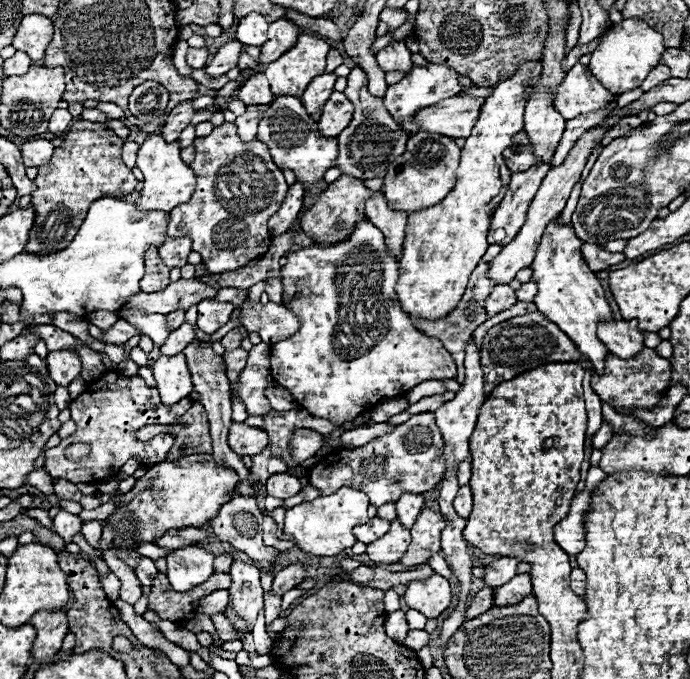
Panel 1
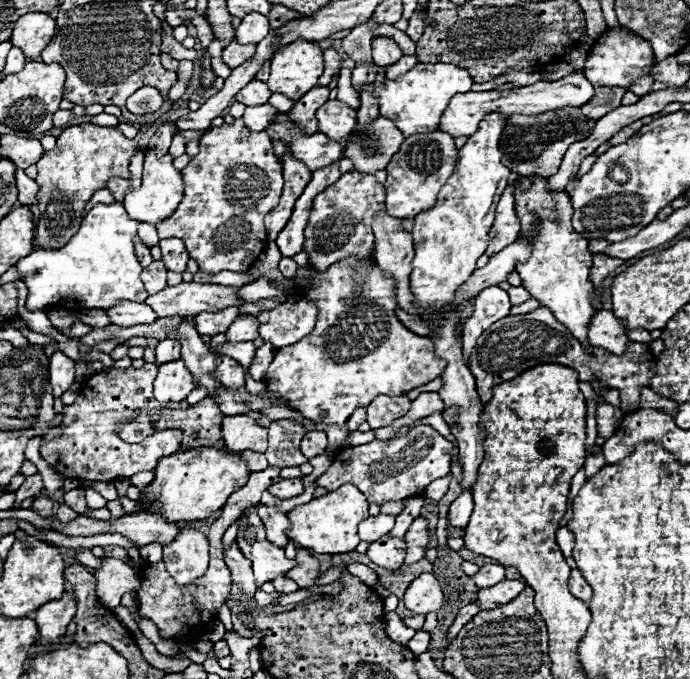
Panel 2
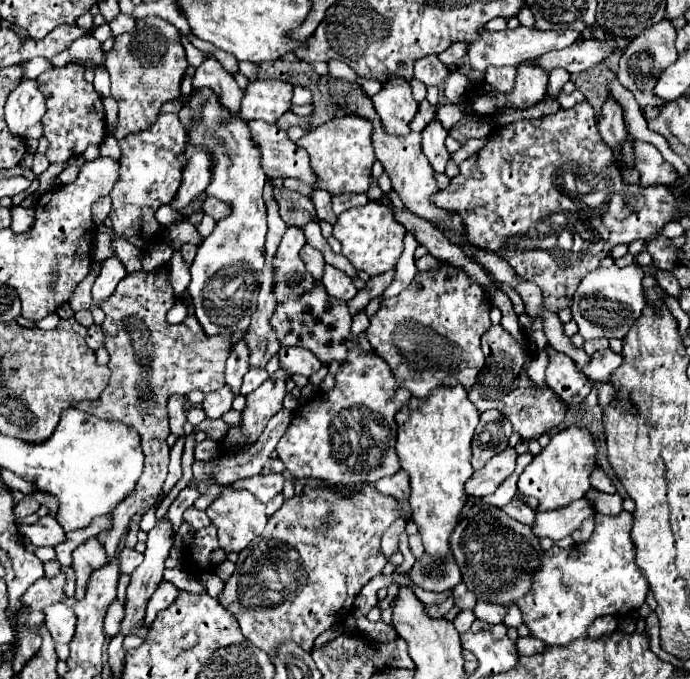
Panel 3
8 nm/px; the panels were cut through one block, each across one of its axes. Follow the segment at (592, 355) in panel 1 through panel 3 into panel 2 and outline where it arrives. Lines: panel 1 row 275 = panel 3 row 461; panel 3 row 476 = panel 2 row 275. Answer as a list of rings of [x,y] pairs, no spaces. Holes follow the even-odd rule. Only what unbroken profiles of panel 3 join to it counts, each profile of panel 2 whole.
[[[538,176],[532,178],[532,184],[526,190],[516,190],[516,202],[518,202],[518,218],[522,222],[522,236],[532,236],[536,232],[536,236],[532,238],[532,252],[530,258],[526,262],[520,262],[516,272],[522,278],[522,286],[532,294],[532,298],[536,298],[544,308],[550,308],[556,316],[556,320],[560,324],[564,324],[574,338],[578,338],[582,342],[582,346],[592,352],[592,346],[588,346],[586,342],[586,332],[588,332],[588,322],[594,316],[594,306],[590,302],[590,292],[592,292],[592,282],[588,280],[590,276],[590,266],[592,266],[592,254],[588,252],[588,242],[586,238],[582,238],[574,228],[572,228],[572,204],[566,196],[566,192],[556,192],[556,190],[548,190],[546,188],[546,178]]]

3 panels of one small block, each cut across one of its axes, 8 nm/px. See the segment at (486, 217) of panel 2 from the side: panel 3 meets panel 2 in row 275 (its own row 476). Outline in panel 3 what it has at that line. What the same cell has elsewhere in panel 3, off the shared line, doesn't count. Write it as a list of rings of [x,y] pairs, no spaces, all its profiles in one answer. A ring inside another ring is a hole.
[[[462,384],[454,388],[436,388],[426,398],[410,398],[408,406],[404,406],[396,414],[396,422],[398,422],[396,454],[400,458],[400,466],[410,474],[408,504],[412,510],[412,522],[418,526],[418,534],[422,536],[424,550],[436,558],[450,556],[450,536],[460,522],[462,508],[468,502],[464,484],[474,474],[470,460],[472,460],[472,434],[478,426],[478,420],[480,420],[480,412],[474,410],[474,404],[468,400],[468,392],[462,388]]]

